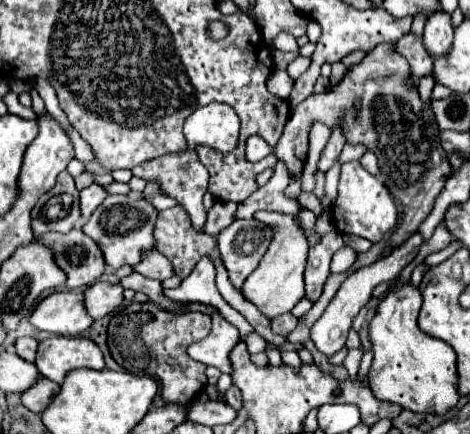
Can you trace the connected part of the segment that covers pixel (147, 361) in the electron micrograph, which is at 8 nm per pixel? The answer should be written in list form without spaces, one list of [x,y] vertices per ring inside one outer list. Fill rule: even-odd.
[[[133,302],[125,308],[121,308],[109,324],[109,332],[107,332],[107,344],[111,350],[111,356],[115,358],[117,364],[121,364],[125,370],[133,372],[133,374],[149,374],[161,380],[163,388],[161,388],[161,396],[165,402],[191,402],[207,384],[205,380],[205,364],[195,362],[189,354],[187,348],[193,342],[203,340],[207,334],[211,332],[211,316],[203,314],[203,312],[185,312],[185,314],[171,314],[167,310],[161,310],[157,304],[147,302],[147,304],[139,304]]]

